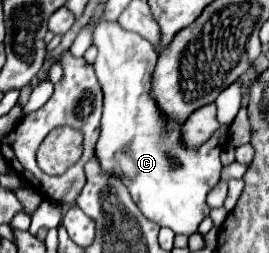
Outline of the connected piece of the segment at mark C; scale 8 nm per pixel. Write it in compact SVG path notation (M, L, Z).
M101 22L95 28L93 44L97 46L99 54L95 60L95 72L99 84L103 88L103 108L105 114L101 118L101 136L97 142L97 160L107 176L117 176L127 188L139 210L159 226L171 228L175 234L193 234L205 216L209 216L209 206L205 204L205 196L221 176L221 150L227 144L229 126L223 124L205 144L191 148L183 142L183 124L165 124L161 114L157 112L157 104L153 104L151 94L151 80L153 68L157 64L155 48L135 32L127 32L119 28L117 22Z

